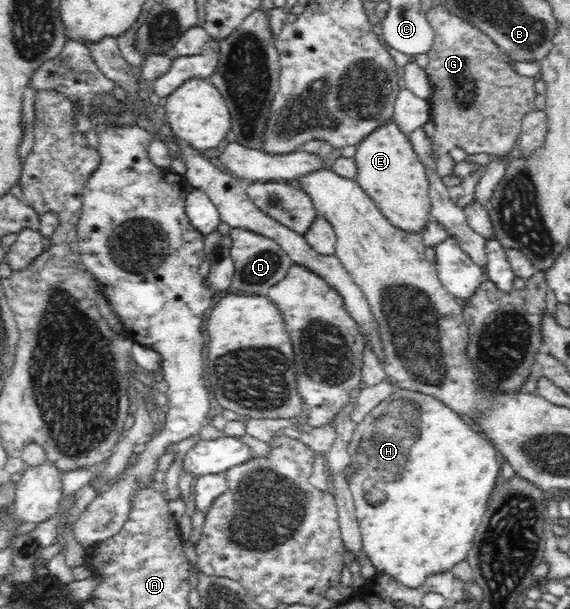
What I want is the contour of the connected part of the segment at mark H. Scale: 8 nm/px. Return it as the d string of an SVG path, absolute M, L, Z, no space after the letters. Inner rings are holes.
M400 389L367 413L361 422L356 423L356 430L348 452L351 460L350 466L355 469L355 472L347 478L348 487L355 502L355 516L362 534L363 554L369 558L370 565L375 566L378 574L393 576L393 579L404 584L405 587L415 588L421 587L431 574L436 574L435 572L438 571L451 571L453 566L466 560L469 549L472 548L476 530L481 524L481 516L486 513L489 492L491 488L495 488L495 479L499 476L499 462L497 462L499 452L490 440L485 440L485 436L477 432L463 416L439 397Z

